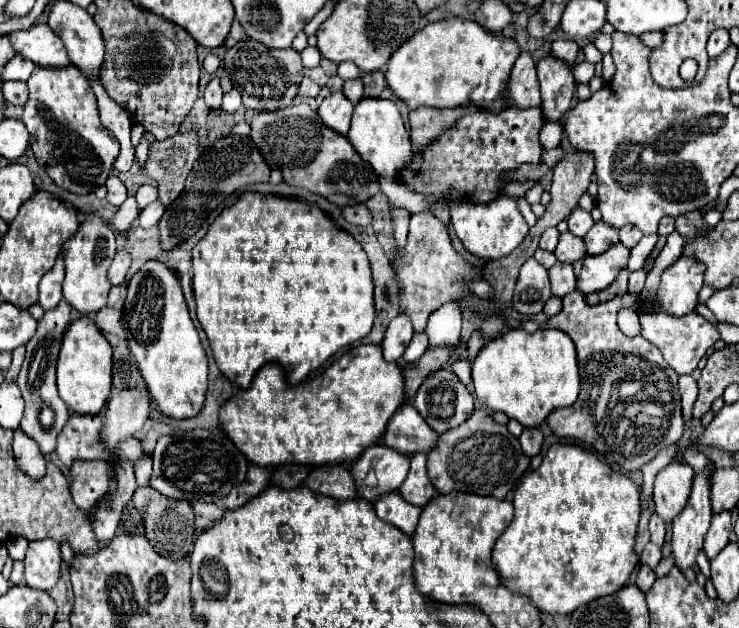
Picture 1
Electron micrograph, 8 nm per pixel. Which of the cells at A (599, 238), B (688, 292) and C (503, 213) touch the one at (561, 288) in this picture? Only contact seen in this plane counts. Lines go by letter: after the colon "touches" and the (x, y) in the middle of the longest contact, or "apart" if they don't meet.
A: apart
B: apart
C: apart

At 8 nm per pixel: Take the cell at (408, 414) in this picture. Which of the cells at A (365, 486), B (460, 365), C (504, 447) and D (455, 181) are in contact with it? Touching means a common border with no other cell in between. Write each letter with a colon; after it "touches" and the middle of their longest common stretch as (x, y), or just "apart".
A: touches (395, 449)
B: apart
C: touches (434, 444)
D: apart

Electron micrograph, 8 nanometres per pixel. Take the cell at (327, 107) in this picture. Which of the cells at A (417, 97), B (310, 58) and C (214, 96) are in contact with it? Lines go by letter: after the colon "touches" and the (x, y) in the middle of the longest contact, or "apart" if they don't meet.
A: apart
B: apart
C: apart

